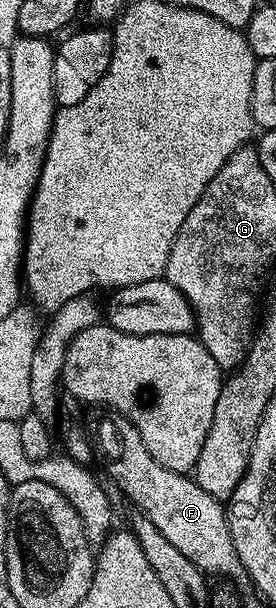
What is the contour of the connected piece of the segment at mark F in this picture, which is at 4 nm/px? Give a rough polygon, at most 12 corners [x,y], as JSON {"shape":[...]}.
{"shape":[[127,418],[109,476],[207,577],[245,581],[223,503]]}

